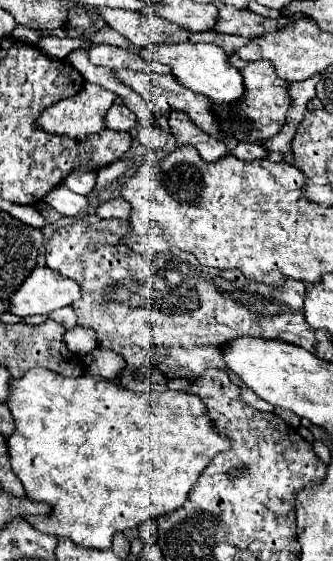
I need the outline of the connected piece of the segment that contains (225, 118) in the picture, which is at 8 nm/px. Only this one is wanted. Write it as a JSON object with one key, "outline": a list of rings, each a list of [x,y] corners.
{"outline":[[[250,61],[242,69],[242,79],[244,79],[244,97],[232,105],[220,105],[212,103],[212,115],[218,121],[220,133],[224,135],[228,151],[240,143],[240,141],[264,141],[274,137],[282,125],[284,125],[284,115],[288,111],[288,83],[276,77],[270,61]]]}

